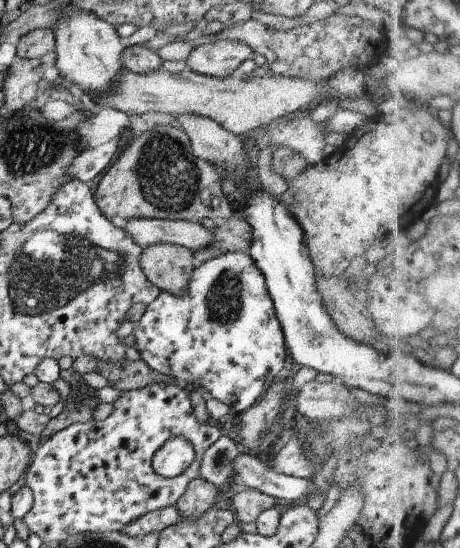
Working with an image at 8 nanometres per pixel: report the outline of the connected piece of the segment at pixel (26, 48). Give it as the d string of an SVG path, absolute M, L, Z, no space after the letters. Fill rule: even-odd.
M35 29L23 35L17 45L16 58L29 60L47 60L56 49L56 39L51 29Z

